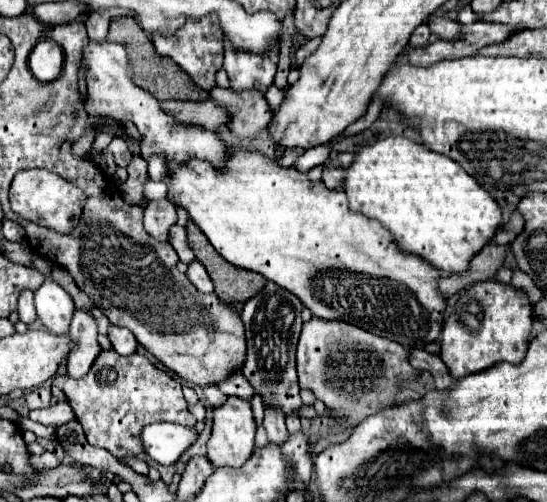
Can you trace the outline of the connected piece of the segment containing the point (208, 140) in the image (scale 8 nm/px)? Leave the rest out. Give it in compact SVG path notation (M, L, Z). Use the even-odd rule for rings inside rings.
M89 42L83 52L83 62L87 64L85 78L89 102L85 108L89 112L89 122L95 126L97 116L133 122L141 134L141 156L149 164L147 172L151 180L169 180L169 164L187 164L189 160L205 160L215 168L217 174L225 172L225 164L231 156L227 142L217 132L195 124L181 124L171 112L163 110L151 92L133 82L133 70L123 46L113 42Z

